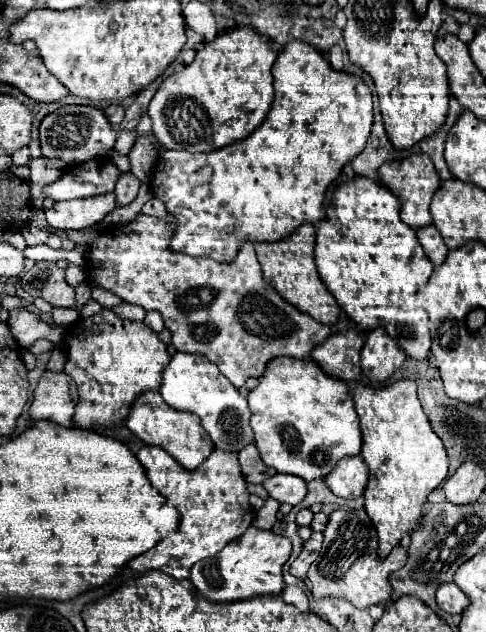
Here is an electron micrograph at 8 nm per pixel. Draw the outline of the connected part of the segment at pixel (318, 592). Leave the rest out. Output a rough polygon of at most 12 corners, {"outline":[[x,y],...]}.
{"outline":[[360,510],[328,516],[308,570],[314,600],[336,596],[366,610],[392,596],[406,564],[396,546],[376,554],[376,528]]}

